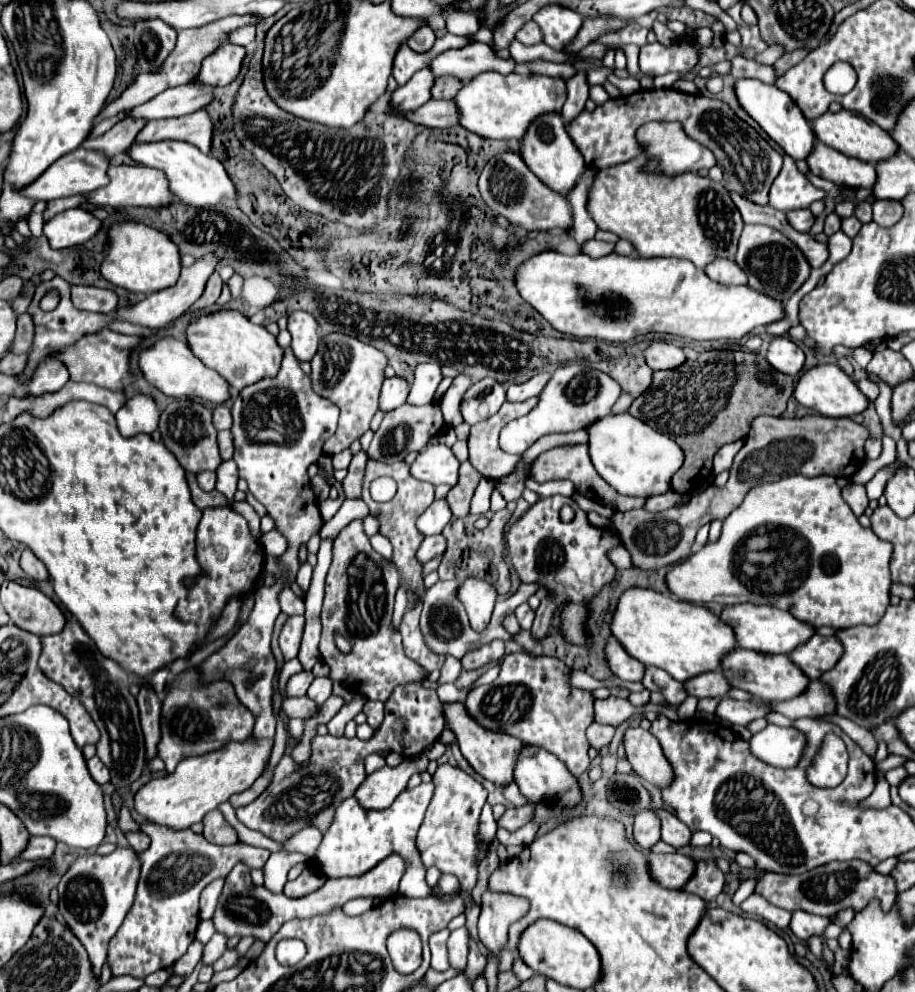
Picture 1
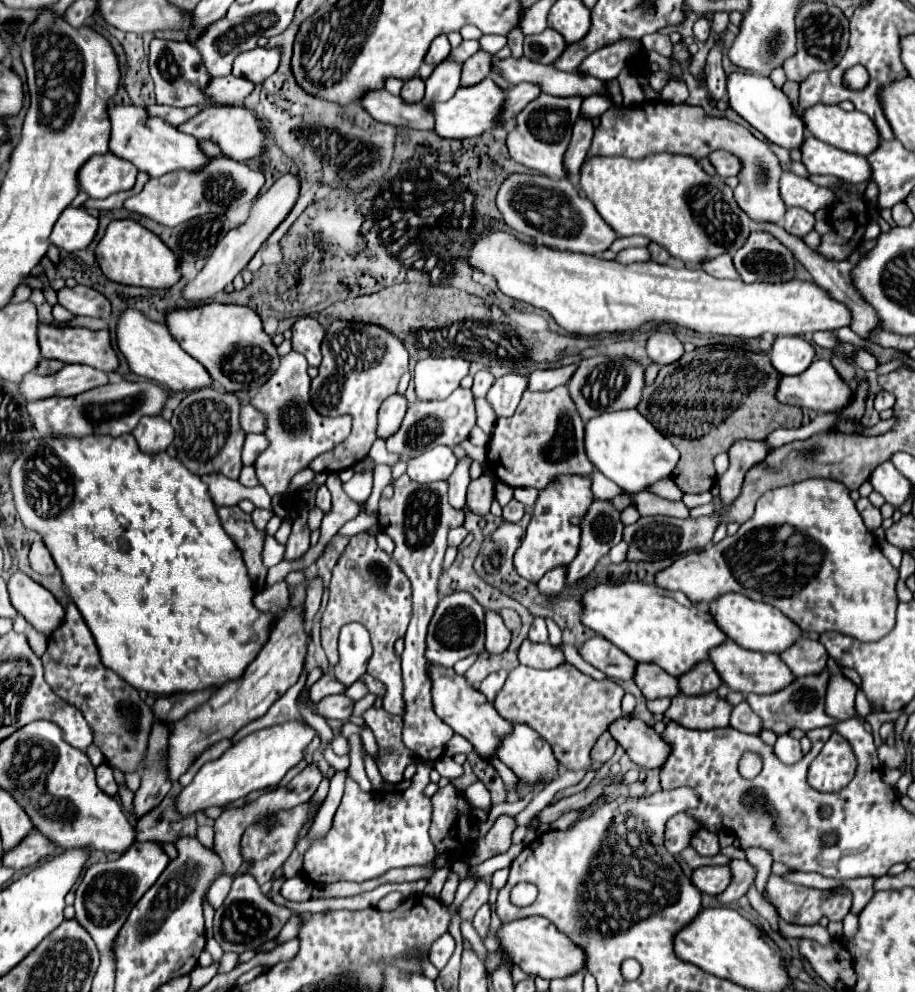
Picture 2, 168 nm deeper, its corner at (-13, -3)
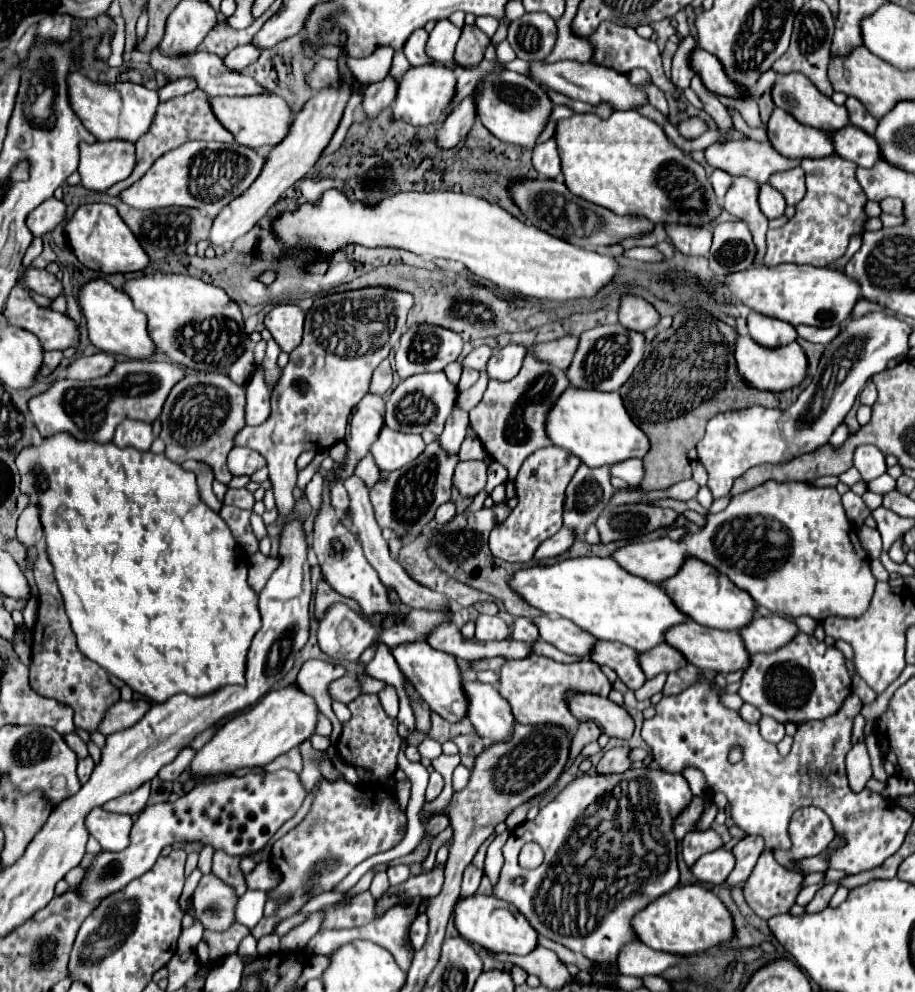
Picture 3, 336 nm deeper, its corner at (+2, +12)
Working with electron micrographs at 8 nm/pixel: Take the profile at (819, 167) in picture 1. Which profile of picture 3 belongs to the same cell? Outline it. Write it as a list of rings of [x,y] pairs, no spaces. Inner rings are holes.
[[[782,109],[772,111],[768,121],[768,139],[772,147],[788,159],[830,157],[836,153],[828,133],[798,123]]]

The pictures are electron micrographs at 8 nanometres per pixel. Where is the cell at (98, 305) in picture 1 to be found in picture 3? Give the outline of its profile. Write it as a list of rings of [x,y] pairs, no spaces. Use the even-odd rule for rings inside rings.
[[[26,269],[26,273],[24,273],[24,279],[22,279],[22,283],[28,287],[28,289],[34,289],[36,293],[40,293],[40,295],[44,295],[44,297],[60,297],[60,295],[64,295],[64,285],[62,285],[62,281],[56,277],[56,275],[52,275],[52,273],[48,273],[46,269]]]

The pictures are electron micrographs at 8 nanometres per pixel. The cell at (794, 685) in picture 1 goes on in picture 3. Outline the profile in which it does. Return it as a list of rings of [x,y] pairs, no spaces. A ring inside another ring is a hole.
[[[686,621],[666,631],[666,643],[678,649],[688,659],[688,663],[704,671],[712,669],[718,673],[734,673],[734,671],[744,671],[750,665],[750,653],[744,645],[744,639],[736,631],[718,631],[702,627],[696,621]]]

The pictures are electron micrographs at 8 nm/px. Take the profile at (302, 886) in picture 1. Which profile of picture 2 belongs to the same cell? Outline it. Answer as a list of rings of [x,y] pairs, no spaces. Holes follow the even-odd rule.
[[[295,876],[295,878],[287,878],[279,892],[285,900],[305,902],[311,898],[311,890],[313,890],[313,884],[309,880],[305,880],[303,876]]]

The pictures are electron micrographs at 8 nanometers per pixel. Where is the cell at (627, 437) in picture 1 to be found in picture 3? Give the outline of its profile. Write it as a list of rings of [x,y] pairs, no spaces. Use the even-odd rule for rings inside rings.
[[[568,387],[548,413],[546,433],[554,445],[574,453],[588,467],[616,465],[632,457],[642,459],[650,447],[648,435],[638,429],[632,417],[628,417],[620,393],[604,393],[594,389]]]

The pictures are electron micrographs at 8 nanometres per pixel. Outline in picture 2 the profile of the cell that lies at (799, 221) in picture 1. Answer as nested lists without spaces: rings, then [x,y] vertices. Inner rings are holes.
[[[787,208],[785,220],[783,220],[781,226],[787,232],[791,232],[793,236],[805,236],[807,232],[813,230],[813,224],[815,224],[815,218],[807,210],[803,210],[803,208]]]

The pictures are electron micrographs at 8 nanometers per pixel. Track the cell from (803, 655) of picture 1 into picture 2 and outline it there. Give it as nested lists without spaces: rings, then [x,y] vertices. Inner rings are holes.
[[[799,638],[779,656],[795,676],[807,676],[807,674],[821,672],[829,658],[823,644],[809,640],[809,638]]]

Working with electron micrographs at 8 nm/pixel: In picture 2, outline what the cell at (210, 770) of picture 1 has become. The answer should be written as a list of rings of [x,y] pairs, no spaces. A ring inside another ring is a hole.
[[[289,720],[245,736],[237,744],[233,744],[219,760],[207,762],[197,772],[193,782],[187,788],[183,788],[183,792],[179,794],[177,810],[183,816],[189,816],[193,812],[201,812],[211,806],[231,804],[253,790],[277,786],[281,778],[305,758],[305,750],[315,736],[317,736],[315,728],[311,728],[303,720]]]

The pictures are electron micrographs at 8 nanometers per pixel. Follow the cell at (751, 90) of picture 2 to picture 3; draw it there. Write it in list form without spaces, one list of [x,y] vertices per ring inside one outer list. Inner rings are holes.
[[[696,49],[692,53],[692,69],[696,73],[700,73],[702,83],[716,95],[722,97],[730,97],[730,99],[746,99],[750,97],[748,93],[740,93],[740,89],[736,89],[736,85],[732,85],[732,81],[728,81],[728,75],[724,73],[724,65],[720,65],[720,59],[704,49]]]

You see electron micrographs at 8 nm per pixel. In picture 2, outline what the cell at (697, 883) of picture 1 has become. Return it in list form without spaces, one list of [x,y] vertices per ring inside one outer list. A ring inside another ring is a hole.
[[[733,860],[731,864],[731,872],[733,872],[733,880],[731,880],[731,888],[727,888],[727,892],[723,892],[721,896],[717,896],[723,904],[735,902],[741,896],[745,896],[749,892],[749,888],[755,882],[755,868],[747,862],[747,860]]]

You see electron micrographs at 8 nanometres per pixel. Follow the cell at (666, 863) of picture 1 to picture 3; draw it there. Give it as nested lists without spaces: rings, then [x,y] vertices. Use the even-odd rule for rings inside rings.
[[[716,849],[712,853],[706,853],[704,857],[700,857],[690,867],[692,875],[698,881],[702,881],[702,883],[714,883],[714,885],[722,885],[732,869],[734,869],[734,857],[726,849]]]

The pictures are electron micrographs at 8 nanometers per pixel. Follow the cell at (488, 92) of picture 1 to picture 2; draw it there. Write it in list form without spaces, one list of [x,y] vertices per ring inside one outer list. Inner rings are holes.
[[[487,78],[475,86],[469,86],[469,88],[461,86],[451,100],[427,104],[427,108],[435,120],[433,132],[441,138],[463,140],[469,136],[479,136],[491,128],[497,128],[497,126],[501,126],[497,118],[499,118],[499,110],[503,106],[503,100],[505,100],[505,92],[499,86],[495,86],[491,78]]]

